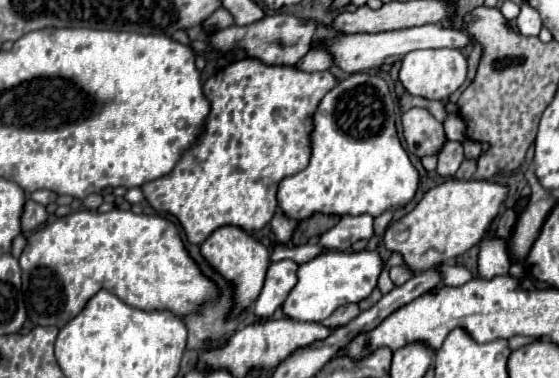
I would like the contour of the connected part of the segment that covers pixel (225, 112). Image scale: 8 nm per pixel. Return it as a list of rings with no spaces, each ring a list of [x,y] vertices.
[[[246,57],[246,59],[240,59],[240,61],[234,61],[222,69],[218,69],[206,83],[204,83],[204,95],[206,99],[210,101],[210,113],[206,117],[206,123],[204,123],[204,133],[182,153],[180,161],[176,163],[176,167],[166,173],[164,177],[158,177],[154,181],[148,181],[142,185],[142,191],[144,191],[144,197],[146,201],[150,203],[150,207],[154,207],[156,211],[164,211],[164,213],[170,213],[174,215],[180,225],[184,227],[184,233],[186,233],[186,239],[188,243],[194,243],[194,245],[202,245],[208,235],[212,231],[216,231],[218,227],[224,227],[224,225],[234,225],[234,227],[240,227],[244,231],[258,231],[262,229],[266,223],[270,223],[274,211],[276,211],[276,189],[278,189],[278,183],[288,177],[288,175],[294,175],[298,171],[302,171],[306,165],[308,165],[308,159],[310,159],[310,141],[308,141],[308,135],[312,131],[312,113],[314,109],[318,107],[320,99],[336,85],[338,81],[332,77],[330,71],[320,71],[320,73],[306,73],[306,71],[300,71],[298,67],[274,67],[274,65],[266,65],[262,63],[260,59],[252,59],[252,57]]]

